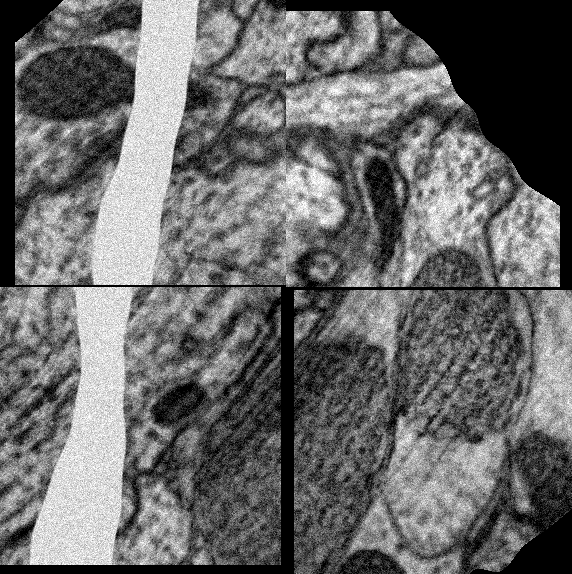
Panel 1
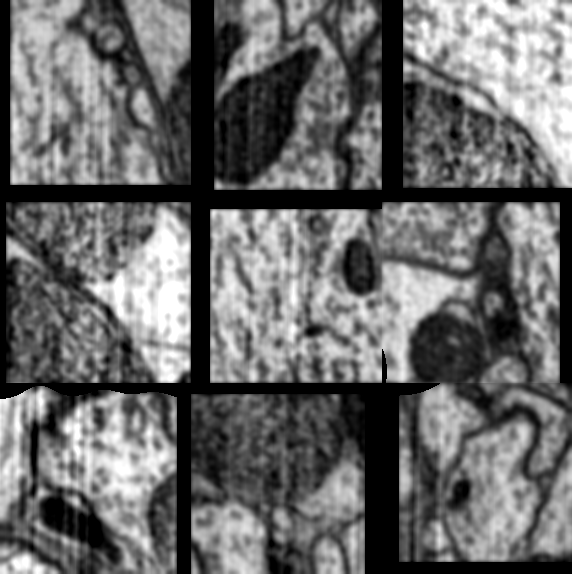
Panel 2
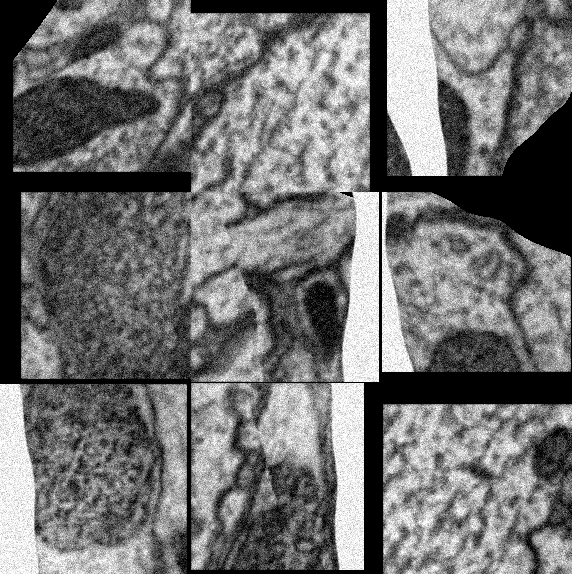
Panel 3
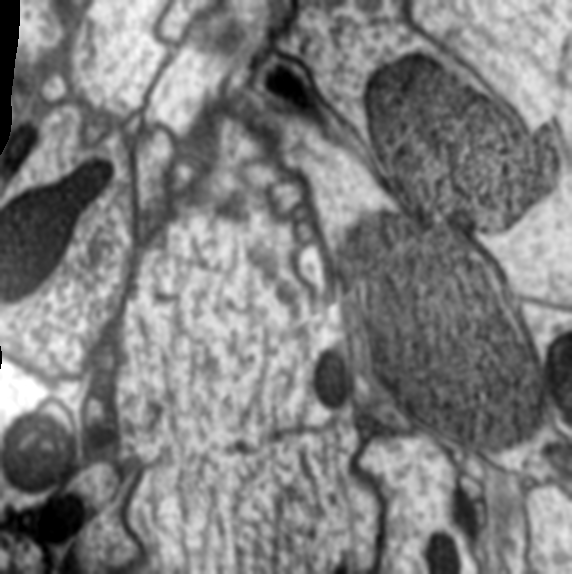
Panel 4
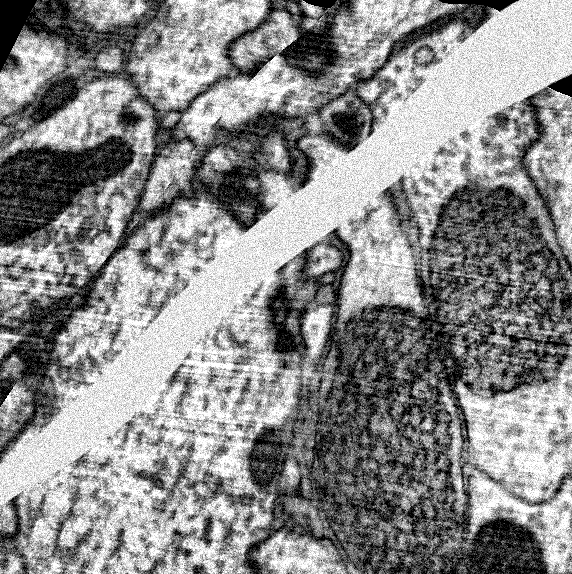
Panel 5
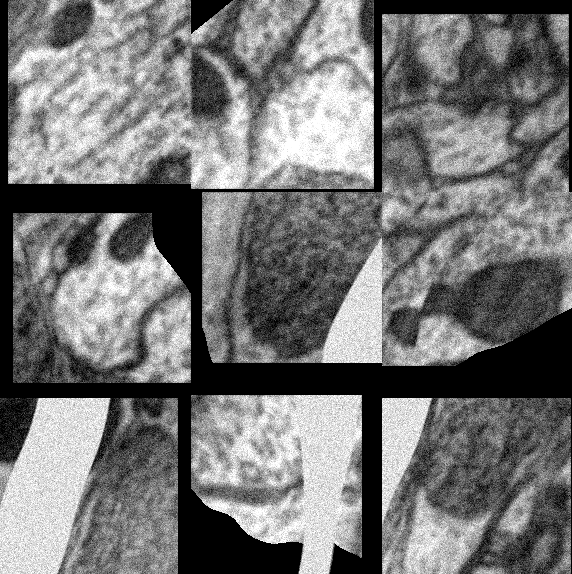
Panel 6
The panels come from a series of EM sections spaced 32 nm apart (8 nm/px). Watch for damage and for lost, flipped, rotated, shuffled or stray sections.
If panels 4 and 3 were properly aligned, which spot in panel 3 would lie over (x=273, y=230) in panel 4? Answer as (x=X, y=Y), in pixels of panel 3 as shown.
(x=220, y=457)

